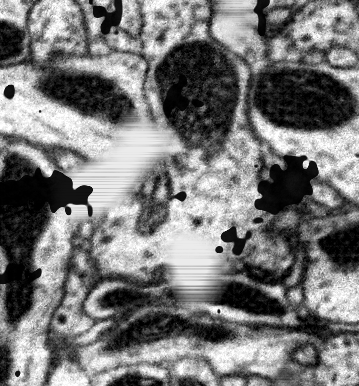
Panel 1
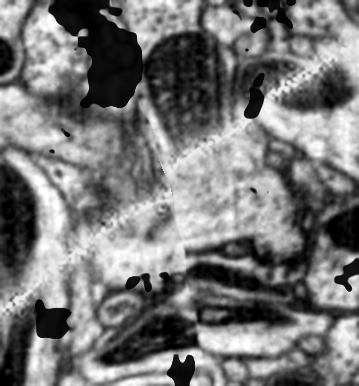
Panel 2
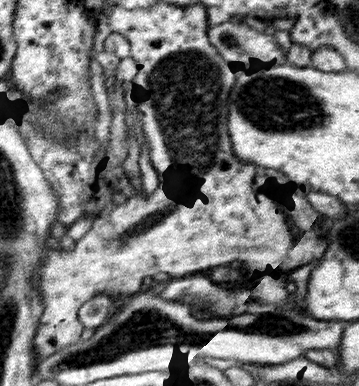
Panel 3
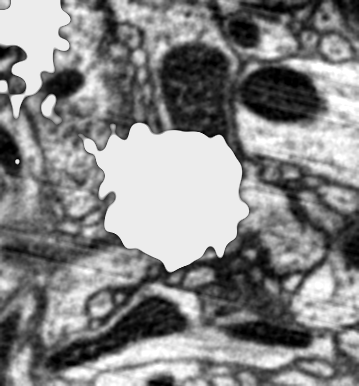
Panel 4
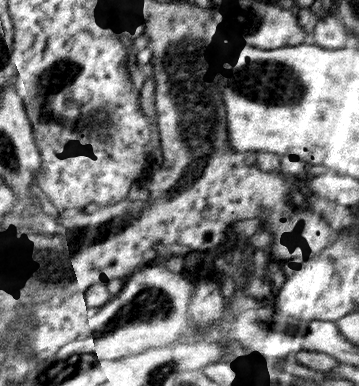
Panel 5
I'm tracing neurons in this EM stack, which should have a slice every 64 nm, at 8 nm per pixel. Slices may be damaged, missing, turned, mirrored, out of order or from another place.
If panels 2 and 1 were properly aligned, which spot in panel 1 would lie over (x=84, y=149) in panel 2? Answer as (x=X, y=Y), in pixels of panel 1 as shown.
(x=88, y=133)

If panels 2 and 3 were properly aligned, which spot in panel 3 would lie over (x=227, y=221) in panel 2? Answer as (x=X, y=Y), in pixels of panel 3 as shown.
(x=214, y=246)

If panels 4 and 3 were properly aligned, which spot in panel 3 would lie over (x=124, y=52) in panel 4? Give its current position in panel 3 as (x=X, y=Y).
(x=115, y=61)

